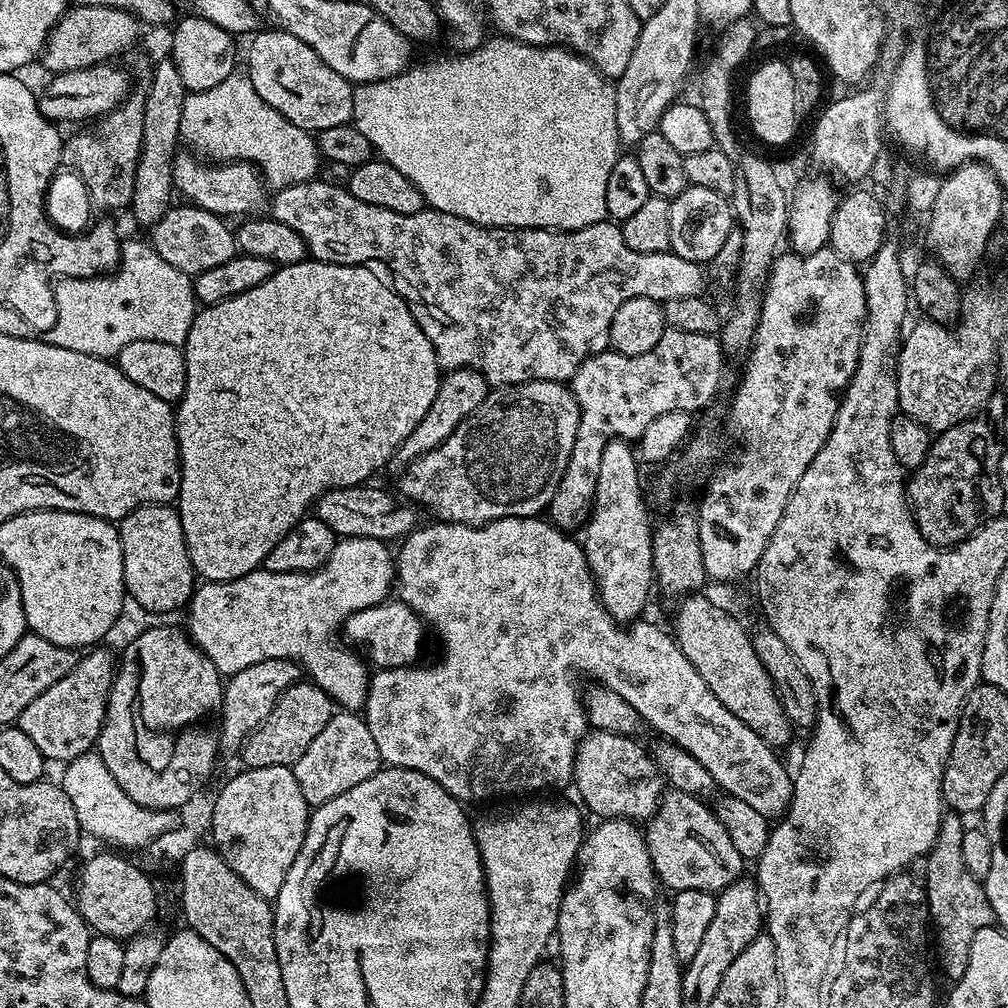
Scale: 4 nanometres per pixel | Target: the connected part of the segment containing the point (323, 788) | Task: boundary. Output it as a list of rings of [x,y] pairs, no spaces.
[[[352,710],[333,711],[330,722],[326,722],[318,738],[310,742],[306,754],[291,765],[298,778],[298,786],[302,786],[302,798],[306,798],[309,806],[325,804],[338,798],[338,794],[346,794],[346,790],[354,790],[358,782],[366,782],[366,778],[380,771],[381,767],[378,746],[370,734],[370,726],[363,715]]]

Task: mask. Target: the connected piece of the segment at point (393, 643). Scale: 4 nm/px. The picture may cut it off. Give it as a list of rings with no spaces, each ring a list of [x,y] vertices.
[[[389,598],[384,603],[375,604],[366,610],[351,612],[342,625],[342,632],[358,647],[368,651],[367,659],[373,665],[376,663],[377,669],[407,668],[421,659],[419,656],[424,648],[426,625],[409,604],[403,604],[398,598]]]

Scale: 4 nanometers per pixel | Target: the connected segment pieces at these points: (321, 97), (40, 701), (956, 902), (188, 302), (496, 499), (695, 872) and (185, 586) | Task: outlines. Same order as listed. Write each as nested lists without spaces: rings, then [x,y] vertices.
[[[261,30],[255,33],[251,37],[252,45],[248,48],[246,74],[250,78],[254,90],[258,90],[262,102],[266,102],[271,108],[278,110],[278,114],[282,114],[287,120],[294,122],[294,126],[313,134],[318,134],[330,126],[342,126],[349,123],[354,110],[353,85],[349,84],[346,78],[342,78],[342,74],[330,70],[330,66],[326,66],[326,62],[322,62],[322,58],[318,58],[318,54],[314,54],[314,50],[310,50],[306,46],[306,42],[298,42],[298,38],[294,38],[294,34],[279,30],[271,31]]]
[[[104,646],[85,651],[66,678],[54,682],[46,694],[38,694],[38,698],[22,710],[18,726],[49,761],[67,762],[93,751],[106,718],[113,675],[114,656]]]
[[[956,814],[945,815],[940,821],[938,838],[928,851],[926,863],[928,869],[922,875],[924,890],[928,894],[928,914],[934,929],[934,948],[940,951],[940,968],[949,976],[949,981],[956,981],[966,974],[966,962],[970,962],[970,942],[974,934],[994,924],[992,907],[986,898],[983,883],[970,870],[966,870],[966,858],[962,858],[962,838],[966,831],[961,817]]]
[[[147,239],[121,243],[120,267],[115,272],[90,278],[65,276],[55,281],[54,291],[56,321],[46,333],[48,343],[105,358],[114,358],[122,346],[139,340],[182,346],[198,311],[193,277],[170,266]]]
[[[531,380],[496,386],[488,397],[434,450],[419,456],[399,473],[399,495],[429,508],[445,524],[489,524],[507,516],[540,516],[560,488],[578,434],[580,407],[571,387],[559,380]]]
[[[668,790],[665,791],[655,816],[647,821],[646,839],[655,879],[672,888],[673,893],[682,890],[706,890],[719,894],[724,888],[741,879],[743,872],[740,871],[746,868],[746,861],[738,854],[734,842],[730,842],[730,834],[726,834],[726,825],[716,817],[715,811],[709,805],[707,808],[704,804],[707,803],[701,797]]]
[[[144,504],[141,508],[135,508],[130,515],[119,521],[120,541],[122,542],[122,566],[124,567],[124,591],[140,608],[145,608],[148,612],[172,612],[175,608],[183,609],[188,601],[192,599],[194,591],[194,569],[190,562],[190,554],[186,550],[186,538],[182,534],[182,522],[179,511],[175,507],[166,504]]]

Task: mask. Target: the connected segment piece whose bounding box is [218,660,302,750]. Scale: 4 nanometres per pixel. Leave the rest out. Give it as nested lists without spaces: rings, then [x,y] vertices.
[[[263,660],[254,666],[246,666],[246,670],[238,670],[232,676],[227,677],[224,686],[224,703],[220,705],[218,724],[221,749],[239,749],[250,733],[260,725],[260,721],[266,718],[266,714],[270,714],[270,710],[274,710],[278,698],[288,689],[289,684],[297,683],[301,676],[301,665],[297,664],[295,660]]]

